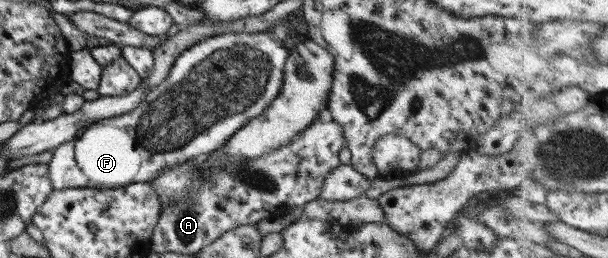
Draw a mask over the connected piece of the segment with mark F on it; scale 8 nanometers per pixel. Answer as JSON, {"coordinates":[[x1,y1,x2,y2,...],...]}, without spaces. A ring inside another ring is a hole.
{"coordinates":[[257,31,255,33,245,32,224,32,223,34,217,34,217,36,208,36,203,40,197,42,193,46,189,46,187,50,175,58,173,65,170,67,167,76,157,86,153,87,153,90,147,92,142,100,141,104,138,104,133,110,129,110,123,114,114,116,113,118,105,118,89,124,81,128,73,138,73,164,67,162,69,158,61,152,65,152,67,144,63,144,63,148,59,148,59,152,55,152,55,156,48,154,48,179,52,190,59,190,64,188,94,188,94,189,114,189,122,187,123,185,133,183,149,183,153,180,162,170,166,168,173,168,179,166,184,162,200,162,207,157,207,154,218,150,218,148,227,142,231,138,232,134,235,134,246,122,249,122,252,118,255,118,258,114,261,114,269,103,279,94,282,87,283,78,283,66,289,51,283,43,275,40,270,34,264,31]]}

